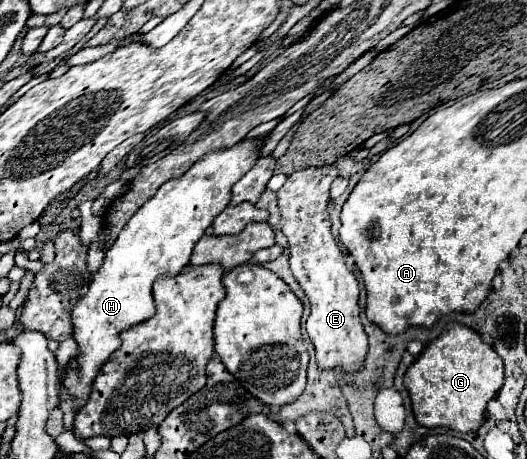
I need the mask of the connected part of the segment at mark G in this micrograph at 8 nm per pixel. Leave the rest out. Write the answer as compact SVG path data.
M449 324L445 328L445 332L431 344L427 344L425 350L421 352L421 356L409 366L409 370L403 378L403 384L409 390L413 414L421 426L451 428L451 430L469 434L469 432L477 432L477 428L483 424L485 408L487 408L489 400L493 400L497 396L497 392L501 390L503 380L505 380L503 362L495 354L495 350L489 344L485 344L481 340L481 336L477 332L473 332L471 328L461 326L461 324Z

